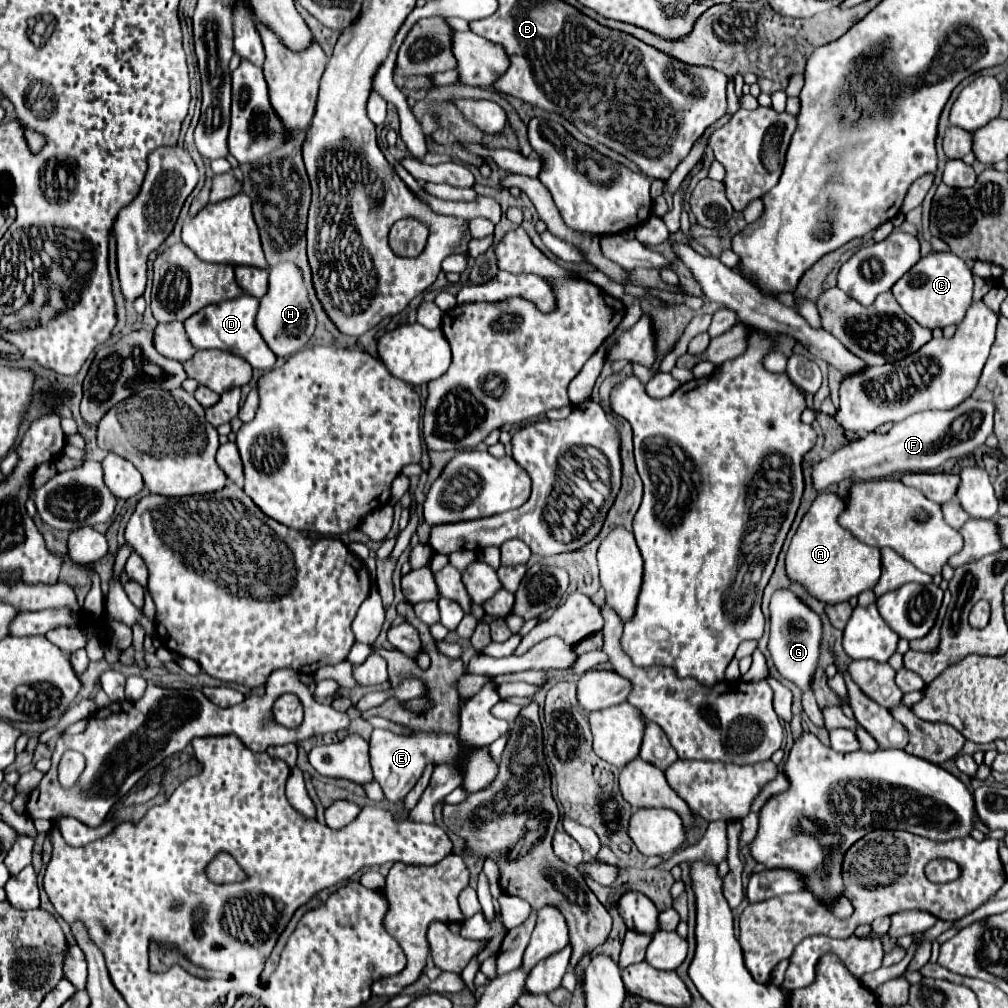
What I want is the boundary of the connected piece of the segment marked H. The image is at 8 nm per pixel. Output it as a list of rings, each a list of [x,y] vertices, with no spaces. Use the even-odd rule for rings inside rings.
[[[282,261],[270,269],[268,293],[260,299],[256,315],[256,329],[278,357],[290,357],[304,349],[316,329],[316,313],[312,309],[308,291],[304,287],[304,275],[294,261]]]

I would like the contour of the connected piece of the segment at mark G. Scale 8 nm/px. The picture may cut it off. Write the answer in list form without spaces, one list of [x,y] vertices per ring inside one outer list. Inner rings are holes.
[[[778,589],[770,599],[768,651],[772,655],[772,661],[778,669],[778,673],[802,689],[802,707],[804,707],[806,715],[812,719],[812,723],[816,723],[818,727],[822,727],[824,723],[822,723],[820,707],[818,707],[816,697],[814,697],[812,681],[814,681],[814,673],[816,673],[818,663],[820,663],[820,643],[822,643],[822,619],[820,619],[820,615],[814,609],[810,609],[790,589]],[[792,627],[794,627],[794,631],[790,631]]]

